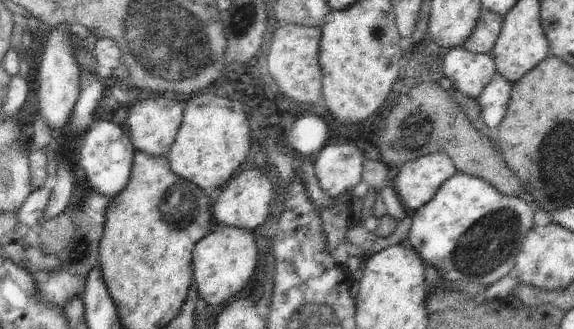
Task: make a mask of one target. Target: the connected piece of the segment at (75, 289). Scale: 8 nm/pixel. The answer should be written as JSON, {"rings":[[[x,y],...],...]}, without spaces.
{"rings":[[[62,265],[53,274],[38,272],[32,275],[39,287],[41,300],[43,302],[52,302],[62,310],[70,298],[74,296],[81,297],[87,282],[86,278],[71,274]]]}

